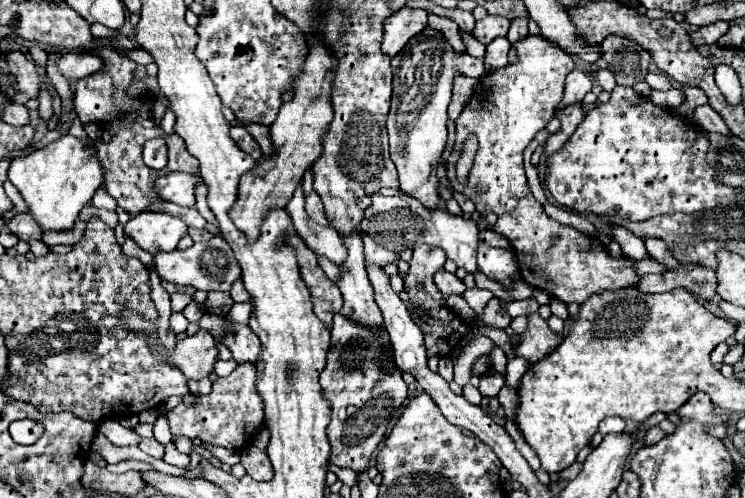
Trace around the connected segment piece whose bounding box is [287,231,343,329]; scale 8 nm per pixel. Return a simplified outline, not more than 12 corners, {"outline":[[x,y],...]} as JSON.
{"outline":[[295,231],[299,273],[311,291],[313,313],[331,329],[343,303],[339,287],[327,279],[315,253]]}

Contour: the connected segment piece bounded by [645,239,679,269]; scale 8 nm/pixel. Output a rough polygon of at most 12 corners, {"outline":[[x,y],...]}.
{"outline":[[645,239],[649,255],[667,269],[677,269],[679,263],[667,255],[661,239]]}

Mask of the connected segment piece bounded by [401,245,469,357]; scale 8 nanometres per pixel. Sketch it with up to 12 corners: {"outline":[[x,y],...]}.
{"outline":[[413,249],[401,275],[427,357],[447,357],[469,333],[433,275],[447,257]]}

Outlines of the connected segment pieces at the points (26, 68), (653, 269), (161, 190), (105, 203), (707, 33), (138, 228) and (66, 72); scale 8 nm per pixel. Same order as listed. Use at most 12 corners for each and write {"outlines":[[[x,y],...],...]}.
{"outlines":[[[9,51],[9,71],[17,81],[15,101],[37,99],[41,79],[23,53]],[[649,255],[636,262],[640,276],[647,273],[665,273],[667,269],[655,263]],[[189,173],[159,177],[155,191],[181,207],[195,207],[199,179]],[[105,187],[95,191],[91,205],[115,211],[115,199],[105,193]],[[725,21],[705,25],[691,33],[691,43],[711,45],[729,29]],[[139,213],[125,235],[155,255],[173,251],[187,235],[181,219]],[[87,51],[63,53],[57,69],[69,81],[89,77],[103,59]]]}

